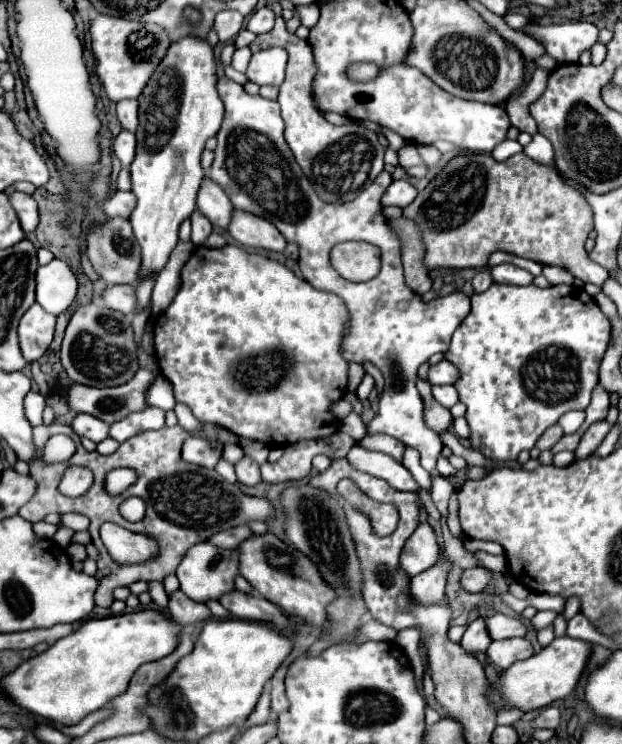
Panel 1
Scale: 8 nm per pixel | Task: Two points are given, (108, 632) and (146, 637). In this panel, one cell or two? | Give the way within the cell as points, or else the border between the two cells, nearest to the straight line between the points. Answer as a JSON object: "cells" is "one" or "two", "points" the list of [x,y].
{"cells":"one","points":[[129,631]]}

